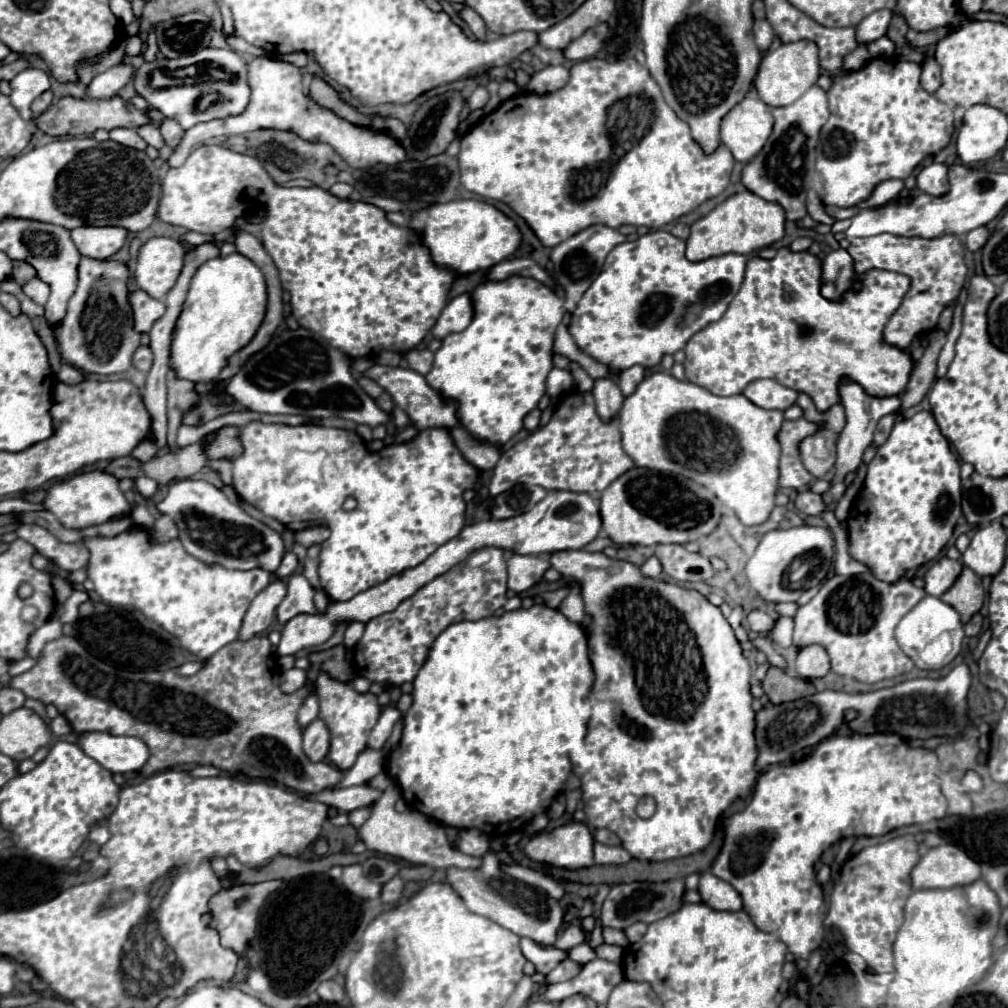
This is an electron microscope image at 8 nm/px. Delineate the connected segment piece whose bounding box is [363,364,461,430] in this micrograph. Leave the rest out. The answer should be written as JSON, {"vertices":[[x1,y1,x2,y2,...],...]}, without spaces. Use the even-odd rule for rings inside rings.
{"vertices":[[375,364,375,366,371,366,369,370,365,370,363,376,375,380,381,388,385,388,385,390,391,394,393,402,395,402,403,412,407,412,407,416,409,416,411,422,417,426,417,430,435,428,435,426,445,426,445,428,461,426,461,422,459,422,459,418,457,418,457,402,443,398,441,392,433,390,433,388,427,384,425,376,421,376,419,372,409,370,409,368,389,368,389,366]]}

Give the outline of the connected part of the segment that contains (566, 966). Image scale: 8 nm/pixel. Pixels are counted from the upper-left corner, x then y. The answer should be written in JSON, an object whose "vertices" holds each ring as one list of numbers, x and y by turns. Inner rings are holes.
{"vertices":[[571,960,561,962,555,970,551,970,551,972,545,976,545,982,539,986,539,994,543,994,543,992,545,992,545,988,547,988,549,984,555,984,555,982,565,982,565,980,573,978,579,970,581,970,581,964,575,964,575,962,571,962]]}

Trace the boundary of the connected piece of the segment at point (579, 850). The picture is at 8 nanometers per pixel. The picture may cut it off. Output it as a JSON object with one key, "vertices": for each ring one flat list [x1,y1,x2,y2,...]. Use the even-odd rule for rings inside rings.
{"vertices":[[571,822,533,836,523,850,535,862,579,870,593,866,593,844,593,832,583,822]]}

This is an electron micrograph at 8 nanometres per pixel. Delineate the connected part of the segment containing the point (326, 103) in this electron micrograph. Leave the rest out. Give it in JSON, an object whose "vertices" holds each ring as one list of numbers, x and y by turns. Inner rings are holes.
{"vertices":[[313,78,313,82,311,82,311,92,309,92,309,94,311,94,311,98,313,98,319,106,323,106,323,108,335,112,339,118,343,118,343,120,347,120,347,122,351,122,351,124,355,124,355,126,369,126,369,124,371,124,371,118,361,116,355,108,351,108,349,104,345,104,345,102,339,98,339,94,337,94,331,86,327,86,327,82,323,82,323,80,319,80,319,78]]}

